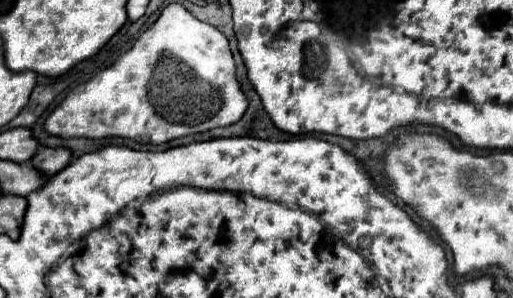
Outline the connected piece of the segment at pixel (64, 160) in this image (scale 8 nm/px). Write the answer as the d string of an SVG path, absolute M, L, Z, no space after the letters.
M45 148L33 156L33 168L41 174L57 174L71 162L71 152L67 148Z

